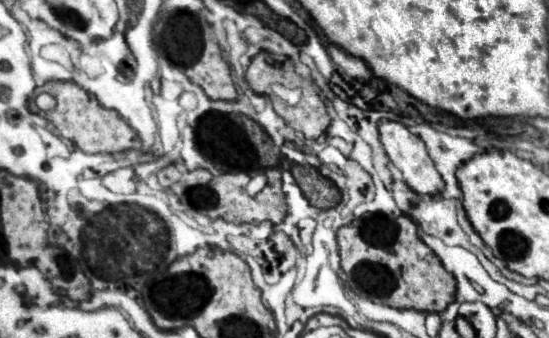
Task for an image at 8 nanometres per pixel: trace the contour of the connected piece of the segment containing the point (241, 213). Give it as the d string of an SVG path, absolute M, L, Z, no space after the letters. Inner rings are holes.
M269 168L267 186L257 196L247 194L245 176L231 174L231 172L221 174L221 176L213 176L209 170L191 170L191 172L183 174L181 186L187 192L187 198L193 204L193 208L197 208L201 214L205 214L209 218L223 218L233 224L259 224L263 220L279 224L287 216L287 204L285 204L283 192L281 192L279 168Z

